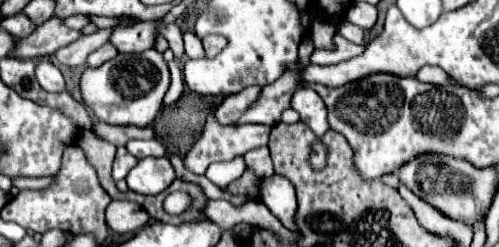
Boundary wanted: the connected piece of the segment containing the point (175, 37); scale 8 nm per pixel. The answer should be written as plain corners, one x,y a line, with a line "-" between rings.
167,23
167,25
159,27
159,33
169,41
169,47
175,53
175,59
181,59
181,55
183,55
183,39
181,39
179,25
177,23

